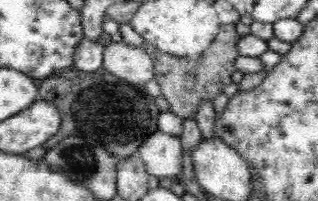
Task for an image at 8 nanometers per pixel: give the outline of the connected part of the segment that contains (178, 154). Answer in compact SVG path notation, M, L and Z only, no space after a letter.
M160 130L149 136L137 150L148 174L159 178L173 177L181 172L182 152L181 138Z

